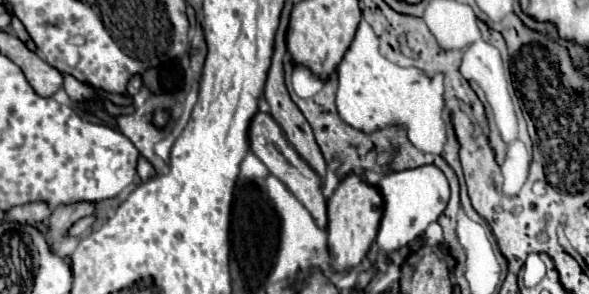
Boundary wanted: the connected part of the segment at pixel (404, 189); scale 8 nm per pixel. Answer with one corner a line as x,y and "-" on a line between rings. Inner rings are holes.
422,165
416,169
404,169
404,171
394,171
384,175
378,183
376,189
380,191
384,199
384,211
382,211
382,221
378,229
378,249
382,255
390,255
420,235
424,235
426,227
434,223
442,211
446,209
446,203
450,199
450,187
444,177
444,173
434,167
434,165

